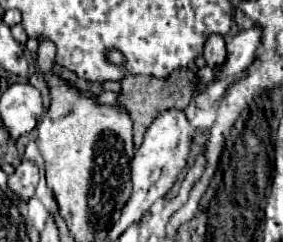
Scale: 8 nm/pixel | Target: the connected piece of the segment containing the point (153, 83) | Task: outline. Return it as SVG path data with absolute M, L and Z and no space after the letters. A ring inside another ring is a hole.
M180 68L174 70L168 78L154 78L154 76L126 76L122 80L122 96L118 98L118 104L122 104L134 120L134 144L136 148L140 148L140 142L144 138L144 132L148 130L148 126L152 124L152 120L164 112L166 108L186 108L188 100L192 96L192 84L190 80L194 80L194 72L190 72L188 68Z

